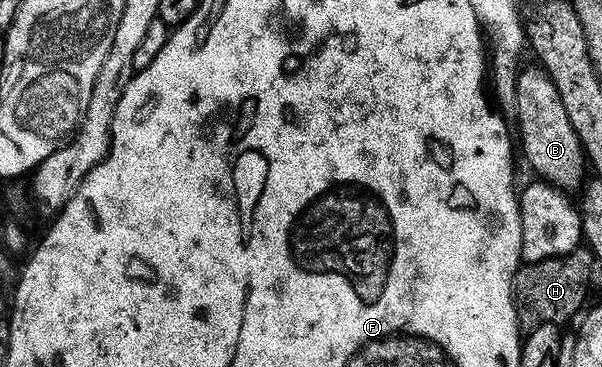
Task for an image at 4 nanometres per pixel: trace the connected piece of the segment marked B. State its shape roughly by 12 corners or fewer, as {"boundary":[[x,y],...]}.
{"boundary":[[543,67],[516,74],[518,145],[555,189],[585,184],[585,152]]}

